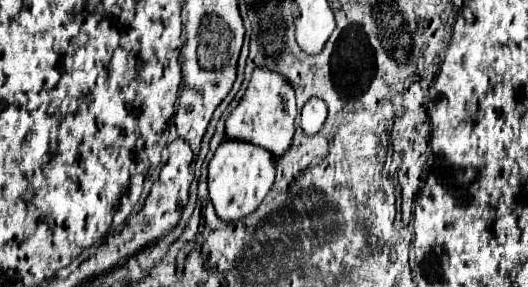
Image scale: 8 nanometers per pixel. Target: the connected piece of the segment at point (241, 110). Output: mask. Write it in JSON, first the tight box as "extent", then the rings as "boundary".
{"extent":[226,67,298,157],"boundary":[[[258,67],[258,69],[254,69],[248,89],[242,95],[238,107],[226,119],[226,137],[250,141],[254,145],[268,149],[272,155],[278,157],[290,147],[296,115],[298,115],[298,111],[296,111],[296,101],[294,101],[294,89],[286,81],[286,77],[282,77],[280,73],[274,73],[270,69]]]}

